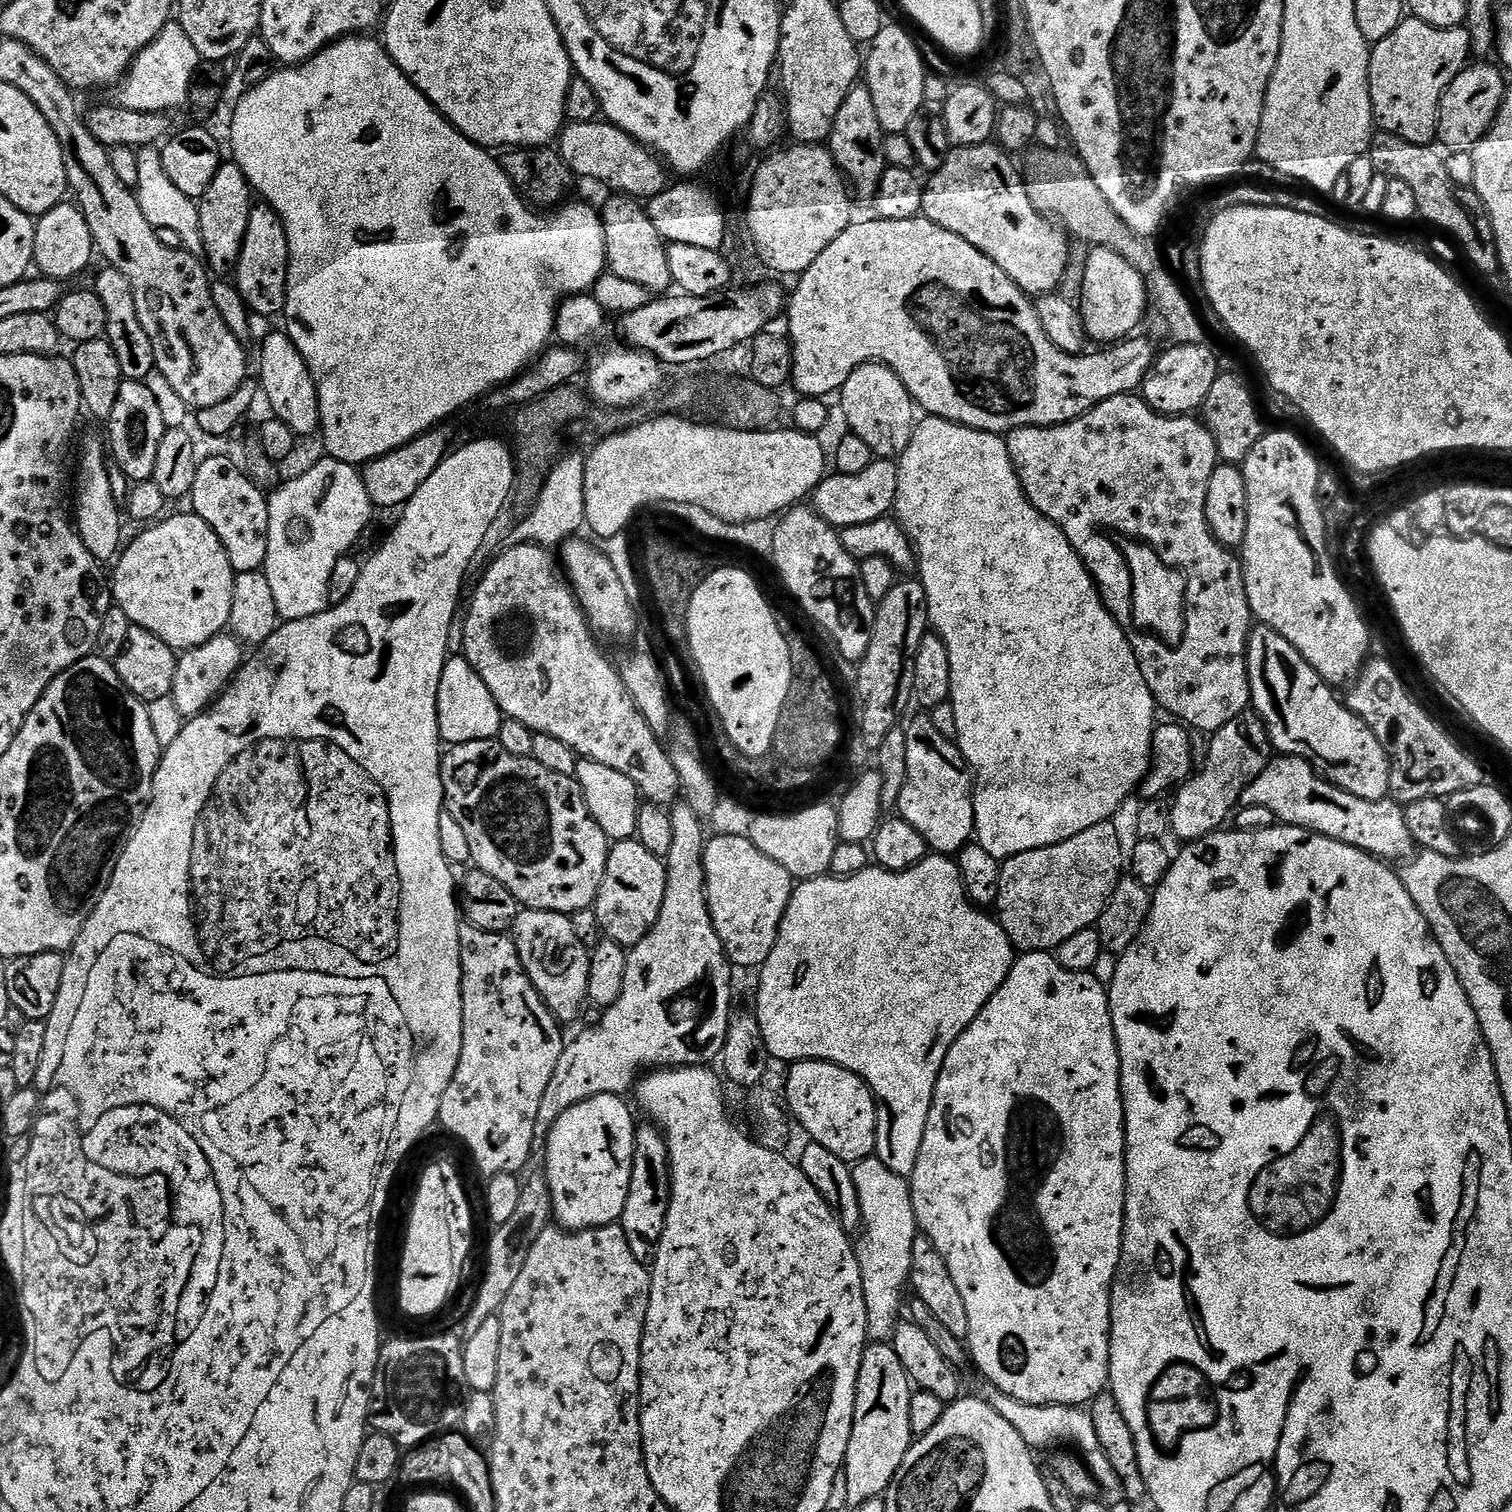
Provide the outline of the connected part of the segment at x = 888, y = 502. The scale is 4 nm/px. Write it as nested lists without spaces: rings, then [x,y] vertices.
[[[875,459],[862,470],[862,474],[827,475],[812,495],[812,504],[816,511],[832,527],[843,530],[850,526],[862,525],[887,517],[895,507],[898,490],[899,465],[893,460]]]

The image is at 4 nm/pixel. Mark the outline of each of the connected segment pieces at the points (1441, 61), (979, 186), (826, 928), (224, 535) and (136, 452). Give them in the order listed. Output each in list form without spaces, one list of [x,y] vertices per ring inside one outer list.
[[[1415,18],[1402,21],[1390,38],[1370,48],[1368,89],[1375,123],[1406,142],[1431,145],[1437,139],[1443,95],[1469,63],[1471,50],[1467,27],[1435,28]]]
[[[995,143],[986,144],[970,144],[967,146],[956,146],[951,149],[948,157],[939,170],[931,173],[927,177],[924,184],[924,210],[923,215],[930,222],[934,222],[938,226],[942,226],[946,230],[950,230],[950,234],[958,234],[958,238],[966,238],[966,242],[970,242],[970,246],[974,246],[974,250],[978,250],[982,254],[986,254],[986,258],[990,258],[990,262],[994,262],[994,266],[1002,266],[1002,270],[1011,278],[1017,286],[1024,291],[1025,296],[1029,298],[1039,298],[1057,291],[1056,288],[1064,280],[1064,275],[1068,272],[1068,244],[1070,245],[1070,237],[1063,228],[1057,226],[1049,217],[1043,216],[1042,213],[1034,206],[1034,202],[1030,202],[1030,198],[1024,189],[1024,178],[1019,167],[1012,165],[1013,157],[1005,152],[1003,148]]]
[[[930,854],[921,864],[907,868],[904,872],[891,872],[879,866],[869,866],[862,874],[854,874],[850,878],[840,878],[831,874],[817,876],[814,880],[797,883],[792,889],[792,897],[786,906],[786,914],[780,923],[778,939],[774,942],[774,950],[770,950],[770,958],[759,969],[760,989],[756,992],[754,1013],[766,1042],[766,1050],[773,1061],[788,1060],[825,1060],[831,1064],[842,1066],[854,1074],[863,1076],[868,1081],[868,1089],[876,1095],[876,1151],[875,1159],[881,1160],[894,1174],[911,1177],[914,1166],[918,1162],[918,1150],[922,1150],[922,1134],[926,1134],[926,1118],[930,1118],[930,1106],[934,1102],[934,1090],[940,1077],[942,1066],[946,1062],[946,1054],[950,1054],[950,1046],[958,1042],[958,1038],[978,1018],[982,1006],[994,998],[998,986],[1006,982],[1012,964],[1016,961],[1014,951],[1006,930],[1002,930],[1000,921],[995,915],[986,913],[968,899],[964,889],[959,863],[944,854]]]
[[[208,456],[199,461],[194,474],[194,486],[190,493],[191,511],[222,542],[226,558],[236,573],[259,572],[266,562],[266,550],[270,547],[270,510],[268,496],[247,475],[239,463],[224,456]]]
[[[124,380],[118,390],[113,412],[106,421],[106,444],[110,449],[111,459],[121,467],[130,482],[151,480],[154,466],[158,463],[158,446],[162,446],[162,438],[166,431],[164,408],[148,386],[139,380]]]

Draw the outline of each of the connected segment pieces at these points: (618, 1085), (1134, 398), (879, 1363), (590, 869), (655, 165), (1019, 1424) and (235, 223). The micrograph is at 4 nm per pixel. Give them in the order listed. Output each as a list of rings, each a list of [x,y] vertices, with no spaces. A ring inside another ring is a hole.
[[[677,802],[671,805],[670,823],[674,825],[674,846],[670,846],[670,854],[666,857],[666,894],[662,898],[658,922],[654,922],[646,938],[627,949],[622,998],[603,1009],[601,1016],[604,1017],[597,1028],[588,1028],[581,1036],[573,1040],[571,1037],[565,1043],[562,1058],[558,1058],[558,1067],[554,1069],[554,1078],[550,1078],[550,1086],[546,1086],[546,1094],[542,1094],[542,1106],[538,1106],[538,1122],[534,1122],[536,1150],[547,1146],[554,1122],[558,1122],[570,1106],[586,1102],[586,1098],[594,1098],[598,1094],[624,1096],[631,1093],[645,1070],[711,1065],[711,1060],[715,1061],[726,1046],[728,1021],[734,1013],[731,988],[734,968],[714,930],[708,909],[704,873],[705,821],[687,802]]]
[[[1129,394],[1118,398],[1106,398],[1098,406],[1091,408],[1086,414],[1074,418],[1065,424],[1055,424],[1049,428],[1015,428],[1013,432],[1007,433],[1008,449],[1014,470],[1018,474],[1018,482],[1022,482],[1022,490],[1026,498],[1037,510],[1050,522],[1054,522],[1066,534],[1070,546],[1082,558],[1086,570],[1092,575],[1092,581],[1100,591],[1104,599],[1104,605],[1108,607],[1108,613],[1113,616],[1124,627],[1125,632],[1133,637],[1140,636],[1143,632],[1153,632],[1161,636],[1172,648],[1155,648],[1156,640],[1152,636],[1144,636],[1135,645],[1136,657],[1142,666],[1142,674],[1154,694],[1157,705],[1169,712],[1169,717],[1175,718],[1179,723],[1195,730],[1197,733],[1205,732],[1211,734],[1226,722],[1238,718],[1238,714],[1249,711],[1252,703],[1252,691],[1250,690],[1250,678],[1248,677],[1248,635],[1254,627],[1254,617],[1250,610],[1250,602],[1246,598],[1246,582],[1244,581],[1244,566],[1238,559],[1235,551],[1229,550],[1223,544],[1219,544],[1206,522],[1206,486],[1210,486],[1210,474],[1214,474],[1218,457],[1216,454],[1216,443],[1210,434],[1210,430],[1195,415],[1187,416],[1161,416],[1149,406],[1140,394]],[[1127,540],[1133,540],[1136,544],[1145,544],[1166,567],[1172,571],[1176,580],[1176,589],[1171,592],[1168,588],[1160,588],[1160,584],[1150,577],[1144,576],[1140,580],[1140,588],[1136,588],[1136,576],[1132,573],[1132,556],[1126,548]],[[1172,604],[1172,616],[1164,612]]]
[[[869,1343],[864,1349],[862,1366],[858,1370],[854,1422],[842,1469],[846,1478],[849,1509],[859,1510],[866,1502],[881,1499],[891,1486],[894,1474],[898,1474],[902,1458],[906,1458],[914,1443],[910,1426],[913,1391],[914,1385],[908,1379],[898,1354],[894,1354],[891,1343]]]
[[[493,739],[466,742],[465,744],[449,747],[443,753],[440,762],[440,777],[444,783],[444,806],[446,812],[454,816],[458,826],[467,835],[467,841],[470,842],[470,854],[472,855],[471,863],[479,871],[498,878],[498,882],[502,882],[502,886],[506,886],[506,890],[510,890],[510,894],[514,894],[514,898],[521,906],[533,908],[534,910],[546,910],[547,912],[577,914],[576,912],[584,912],[587,908],[589,911],[595,905],[598,898],[598,890],[602,886],[602,878],[606,874],[606,862],[608,861],[608,854],[605,851],[606,837],[602,826],[591,822],[585,822],[581,828],[568,828],[567,820],[574,819],[576,811],[581,811],[582,808],[580,781],[575,776],[554,774],[554,770],[546,770],[546,766],[542,766],[542,762],[532,759],[531,755],[519,757],[518,754],[510,754],[509,750],[504,749],[500,743]]]
[[[600,120],[565,123],[558,137],[558,151],[577,177],[597,180],[612,188],[608,190],[613,193],[630,196],[641,202],[651,200],[670,184],[665,161],[614,124]]]
[[[988,1386],[985,1389],[985,1392],[982,1392],[983,1399],[987,1400],[994,1410],[998,1410],[998,1414],[1002,1414],[1002,1418],[1006,1418],[1006,1422],[1010,1422],[1014,1430],[1018,1430],[1018,1434],[1022,1434],[1022,1442],[1026,1442],[1029,1448],[1039,1450],[1039,1448],[1052,1448],[1055,1444],[1073,1444],[1101,1489],[1116,1490],[1121,1487],[1118,1474],[1114,1472],[1114,1467],[1099,1445],[1088,1410],[1071,1404],[1027,1404],[1018,1402],[1013,1396],[997,1388]]]
[[[228,160],[221,163],[218,173],[210,182],[209,189],[198,203],[205,263],[215,275],[227,275],[226,272],[231,273],[240,260],[246,229],[254,207],[254,193],[249,186],[249,180],[235,161]]]

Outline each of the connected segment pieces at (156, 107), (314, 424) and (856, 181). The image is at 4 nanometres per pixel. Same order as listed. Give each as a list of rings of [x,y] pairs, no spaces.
[[[171,20],[159,32],[158,38],[136,56],[128,75],[119,85],[117,101],[126,109],[142,113],[168,114],[170,110],[185,107],[199,64],[202,64],[202,58],[194,42],[182,30],[179,21]]]
[[[272,330],[268,337],[259,345],[260,348],[260,376],[258,384],[262,389],[262,396],[268,399],[272,407],[271,415],[275,419],[286,422],[290,430],[296,432],[297,437],[316,436],[320,426],[320,403],[318,390],[302,354],[298,354],[298,346],[288,337],[287,331]]]
[[[857,84],[848,92],[838,110],[828,139],[828,149],[840,171],[849,180],[853,191],[858,194],[860,192],[868,199],[875,197],[878,182],[887,168],[884,156],[885,135],[867,85]]]

